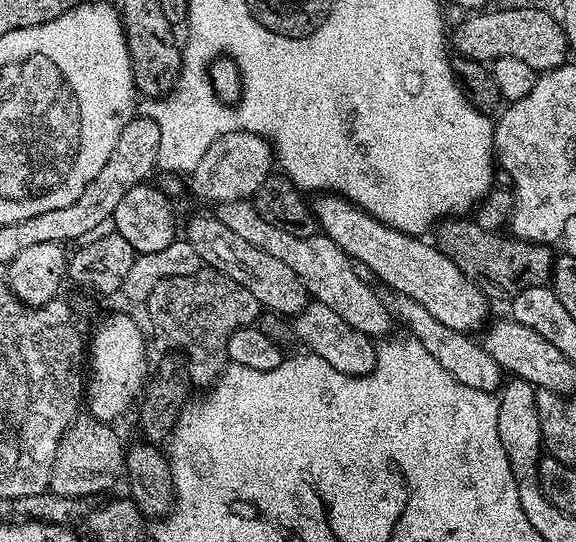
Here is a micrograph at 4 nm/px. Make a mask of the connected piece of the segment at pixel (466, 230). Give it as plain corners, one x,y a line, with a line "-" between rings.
450,216
437,223
438,238
436,245
464,276
468,276
482,289
487,299
506,298
512,300
524,288
545,286
550,280
550,271
554,268
555,255
550,254
551,247
536,242
519,241
515,237
486,231
477,226
474,220
466,216

